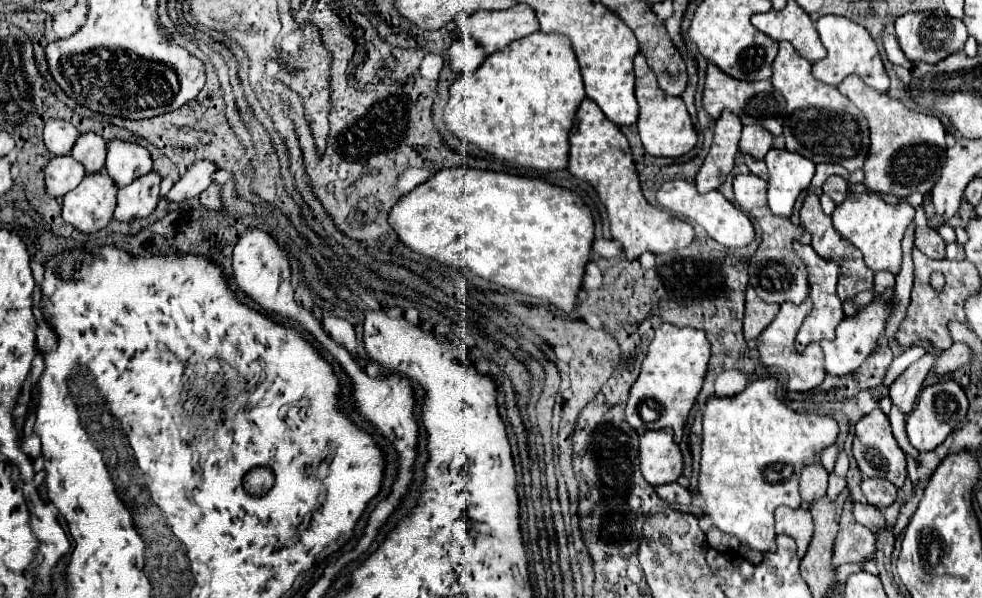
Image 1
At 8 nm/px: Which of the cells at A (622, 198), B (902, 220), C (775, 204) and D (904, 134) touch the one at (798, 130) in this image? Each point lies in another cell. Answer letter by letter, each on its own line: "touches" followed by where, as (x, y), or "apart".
A: apart
B: apart
C: touches (801, 154)
D: touches (863, 117)

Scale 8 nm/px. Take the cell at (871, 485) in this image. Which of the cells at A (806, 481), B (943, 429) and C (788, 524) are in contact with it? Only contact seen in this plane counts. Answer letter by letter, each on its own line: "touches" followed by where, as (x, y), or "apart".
A: apart
B: apart
C: apart

